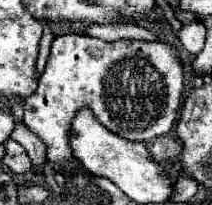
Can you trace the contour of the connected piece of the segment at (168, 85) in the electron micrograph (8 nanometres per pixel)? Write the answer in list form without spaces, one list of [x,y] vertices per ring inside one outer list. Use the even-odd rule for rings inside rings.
[[[65,34],[51,46],[37,92],[23,102],[23,122],[47,146],[47,160],[63,170],[69,164],[71,168],[65,170],[65,174],[71,178],[73,186],[83,188],[89,186],[95,176],[81,166],[69,144],[71,124],[81,108],[89,108],[97,122],[121,138],[145,142],[171,130],[181,106],[181,92],[183,68],[175,48],[163,42],[103,42],[81,34]]]

